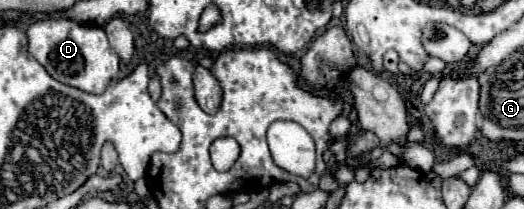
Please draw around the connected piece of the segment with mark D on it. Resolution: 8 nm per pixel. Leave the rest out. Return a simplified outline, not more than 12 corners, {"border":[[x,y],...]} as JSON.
{"border":[[46,18],[28,52],[68,86],[102,94],[120,58],[100,26]]}

